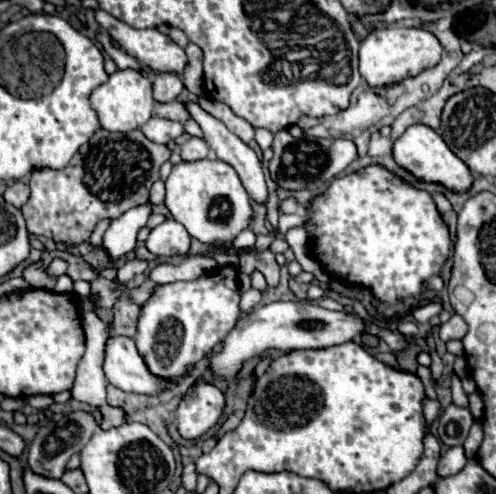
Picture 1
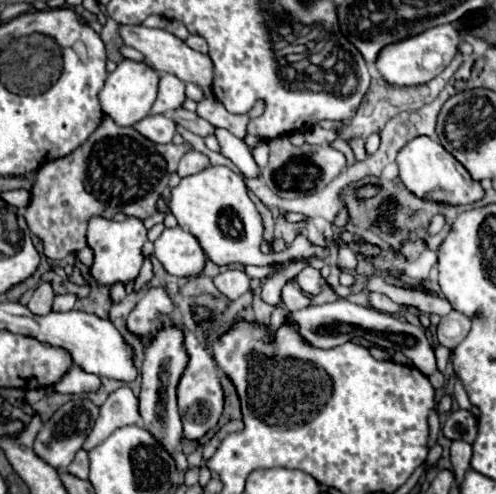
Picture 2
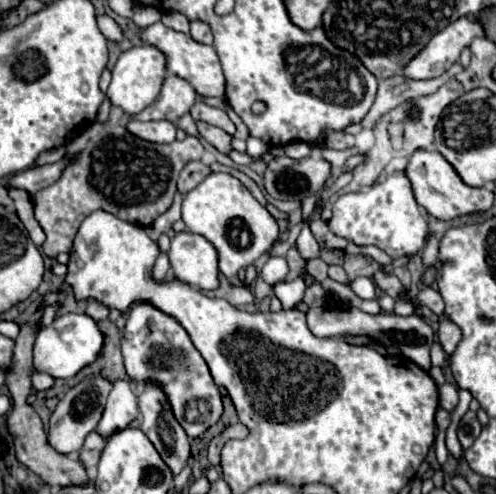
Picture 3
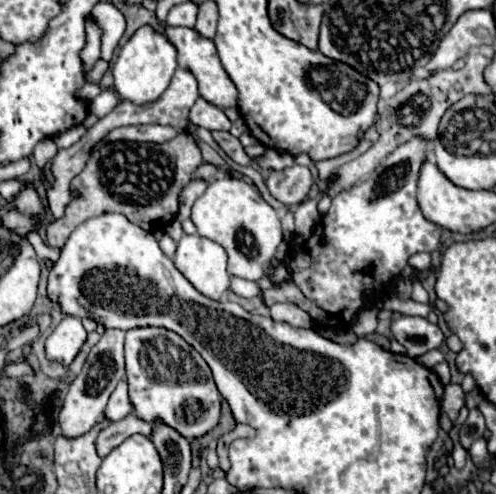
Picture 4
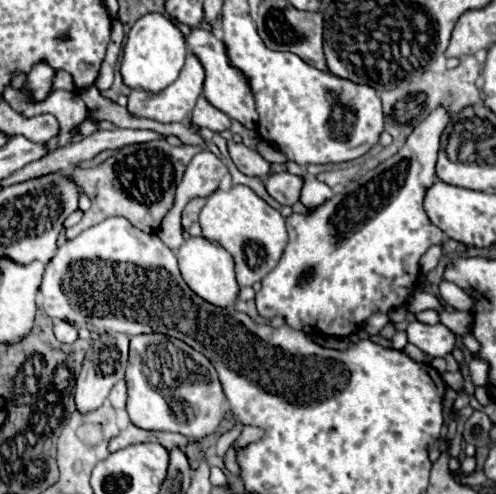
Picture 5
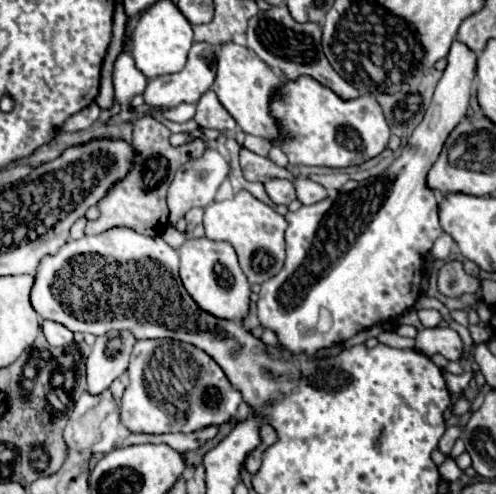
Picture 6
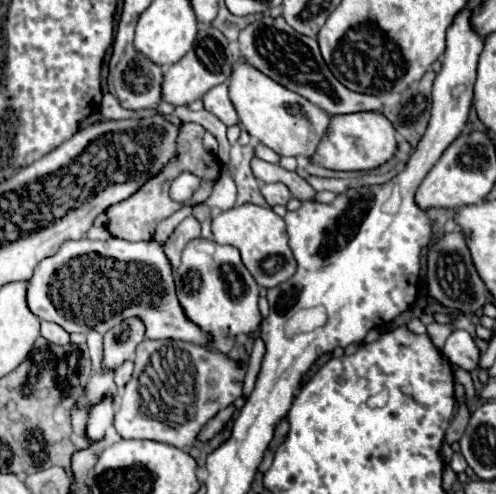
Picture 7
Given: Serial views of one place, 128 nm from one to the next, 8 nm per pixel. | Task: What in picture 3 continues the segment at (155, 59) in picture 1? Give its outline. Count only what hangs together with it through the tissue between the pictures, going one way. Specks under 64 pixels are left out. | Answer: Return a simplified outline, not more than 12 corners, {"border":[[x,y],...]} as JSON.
{"border":[[144,28],[146,44],[168,58],[168,72],[200,96],[224,96],[224,74],[212,46],[172,32]]}

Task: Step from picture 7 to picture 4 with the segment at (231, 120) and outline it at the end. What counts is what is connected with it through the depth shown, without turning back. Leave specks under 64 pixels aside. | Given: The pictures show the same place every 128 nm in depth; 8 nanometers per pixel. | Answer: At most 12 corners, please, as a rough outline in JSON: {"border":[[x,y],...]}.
{"border":[[198,98],[190,122],[208,130],[230,130],[224,110]]}

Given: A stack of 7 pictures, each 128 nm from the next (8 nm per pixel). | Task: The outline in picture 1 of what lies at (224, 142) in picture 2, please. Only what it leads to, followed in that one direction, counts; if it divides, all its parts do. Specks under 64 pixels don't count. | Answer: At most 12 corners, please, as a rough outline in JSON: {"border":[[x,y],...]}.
{"border":[[188,104],[208,146],[266,202],[262,162],[248,144],[198,104]]}

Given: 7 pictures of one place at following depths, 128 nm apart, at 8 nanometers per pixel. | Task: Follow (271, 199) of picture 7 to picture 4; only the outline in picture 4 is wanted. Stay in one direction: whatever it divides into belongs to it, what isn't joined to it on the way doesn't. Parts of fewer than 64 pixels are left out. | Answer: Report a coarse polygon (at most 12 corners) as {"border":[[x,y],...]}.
{"border":[[306,166],[272,172],[266,186],[278,202],[306,198],[312,172]]}

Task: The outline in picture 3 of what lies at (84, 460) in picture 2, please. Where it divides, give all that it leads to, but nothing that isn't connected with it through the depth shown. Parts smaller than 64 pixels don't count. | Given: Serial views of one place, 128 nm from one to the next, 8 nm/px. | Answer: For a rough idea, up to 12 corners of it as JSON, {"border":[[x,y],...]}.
{"border":[[96,430],[86,436],[78,458],[90,474],[96,472],[108,438]]}

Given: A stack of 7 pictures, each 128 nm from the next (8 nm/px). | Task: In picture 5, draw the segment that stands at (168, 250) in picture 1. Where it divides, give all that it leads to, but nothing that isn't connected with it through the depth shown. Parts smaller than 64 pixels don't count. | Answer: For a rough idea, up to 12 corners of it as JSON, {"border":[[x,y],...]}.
{"border":[[202,236],[176,252],[184,282],[210,304],[238,300],[232,254]]}

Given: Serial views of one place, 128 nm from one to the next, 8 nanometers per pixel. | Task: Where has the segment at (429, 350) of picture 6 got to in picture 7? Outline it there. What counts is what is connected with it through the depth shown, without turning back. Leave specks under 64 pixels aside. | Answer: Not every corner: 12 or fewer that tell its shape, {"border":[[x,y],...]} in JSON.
{"border":[[464,330],[448,336],[442,352],[468,372],[480,366],[480,350]]}

